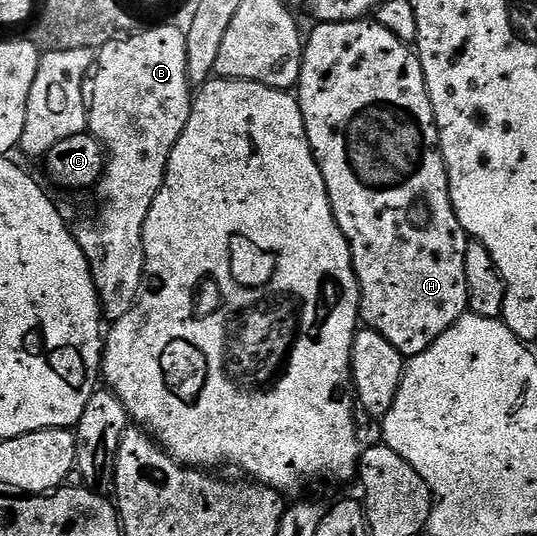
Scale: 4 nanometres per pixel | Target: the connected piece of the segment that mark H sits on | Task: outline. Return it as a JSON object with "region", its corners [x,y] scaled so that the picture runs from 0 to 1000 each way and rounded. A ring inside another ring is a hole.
{"region":[[[678,32],[641,43],[588,41],[585,49],[579,67],[574,63],[564,82],[564,119],[553,157],[553,183],[579,284],[598,315],[598,330],[605,330],[605,353],[613,360],[620,405],[654,466],[654,500],[661,506],[661,522],[667,528],[669,586],[674,601],[689,616],[709,621],[709,629],[717,629],[717,636],[724,636],[724,644],[732,644],[732,651],[739,651],[750,664],[791,659],[791,651],[799,651],[799,644],[806,644],[806,636],[814,636],[814,629],[821,629],[821,621],[838,614],[872,578],[870,526],[862,500],[866,440],[851,412],[844,375],[836,368],[836,330],[832,312],[825,304],[825,287],[818,284],[818,243],[791,159],[791,136],[780,119],[778,101],[760,82],[732,69],[732,62],[717,54],[717,47],[689,34]],[[786,371],[788,386],[795,392],[795,410],[778,424],[765,410],[765,386],[777,384]]]}

